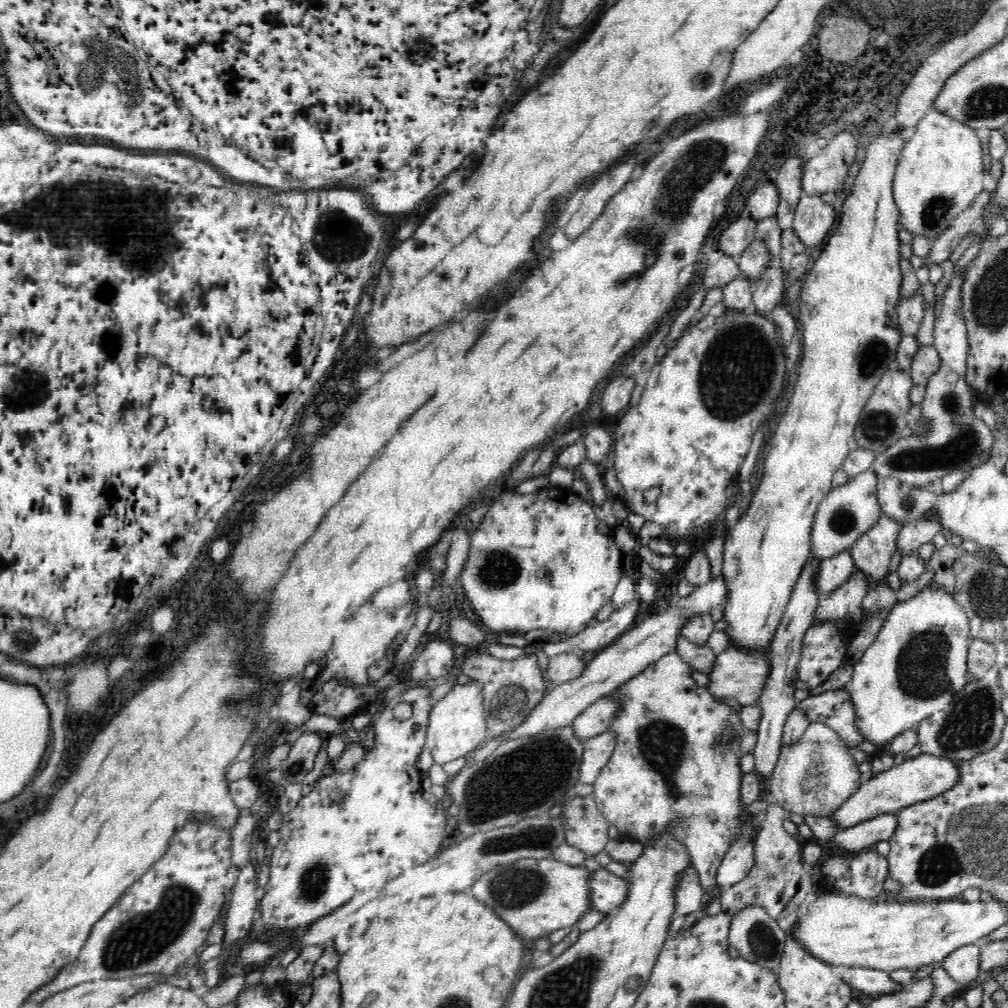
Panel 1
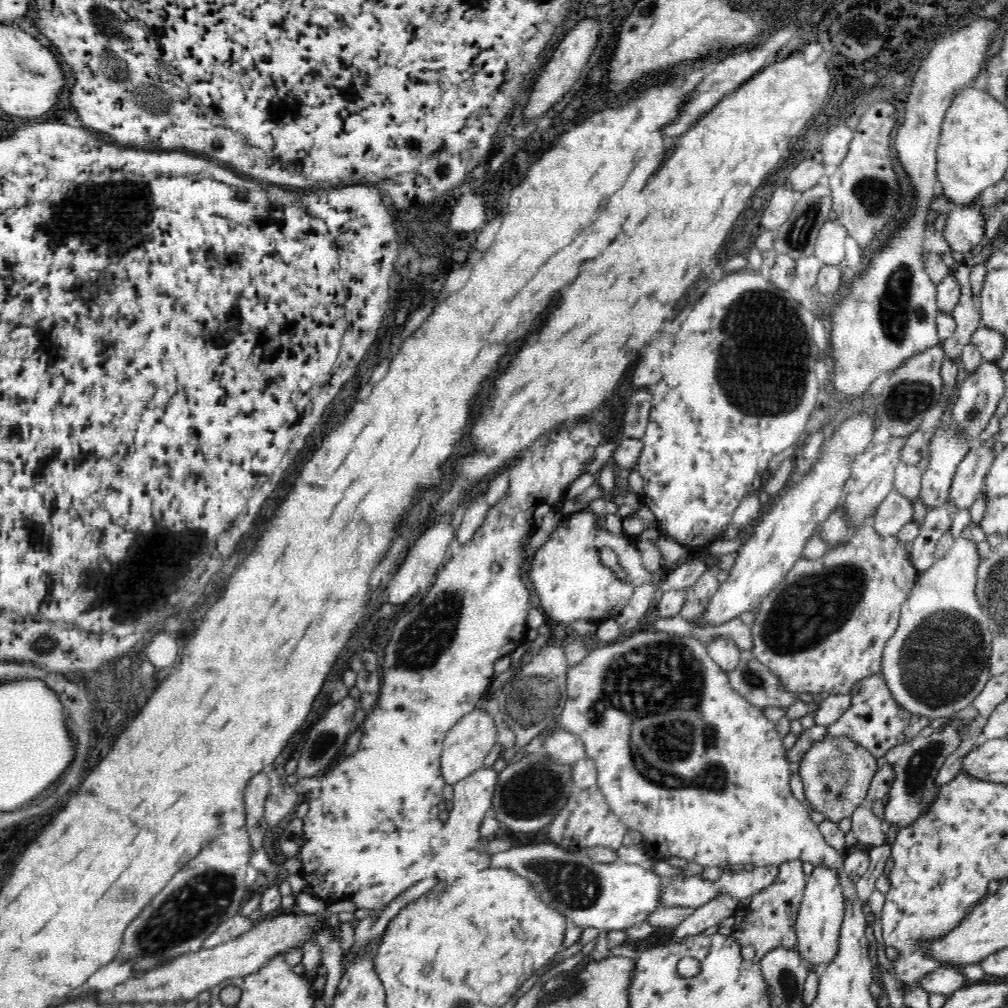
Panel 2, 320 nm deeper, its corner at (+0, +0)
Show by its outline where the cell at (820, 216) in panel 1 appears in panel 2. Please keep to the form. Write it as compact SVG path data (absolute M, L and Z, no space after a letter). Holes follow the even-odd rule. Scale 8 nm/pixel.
M828 221L820 228L816 240L815 256L823 264L839 266L845 259L847 228L835 221Z

